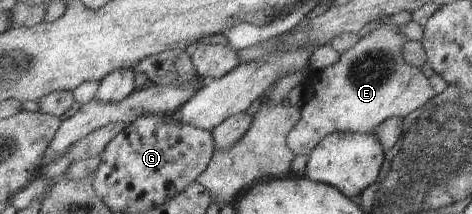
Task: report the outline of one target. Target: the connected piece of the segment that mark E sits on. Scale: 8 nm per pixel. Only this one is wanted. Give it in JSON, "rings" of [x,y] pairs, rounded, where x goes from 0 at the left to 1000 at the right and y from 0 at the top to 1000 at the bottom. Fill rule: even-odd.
{"rings":[[[809,112],[803,131],[788,140],[782,159],[761,182],[746,224],[718,257],[710,299],[680,327],[650,327],[642,355],[642,491],[640,537],[633,570],[612,612],[606,645],[608,682],[627,720],[659,720],[659,706],[703,617],[758,617],[792,621],[797,598],[822,551],[858,551],[871,537],[883,505],[922,449],[911,369],[903,364],[892,318],[867,299],[852,248],[852,220],[862,206],[862,173],[847,145],[845,126],[856,112]]]}

